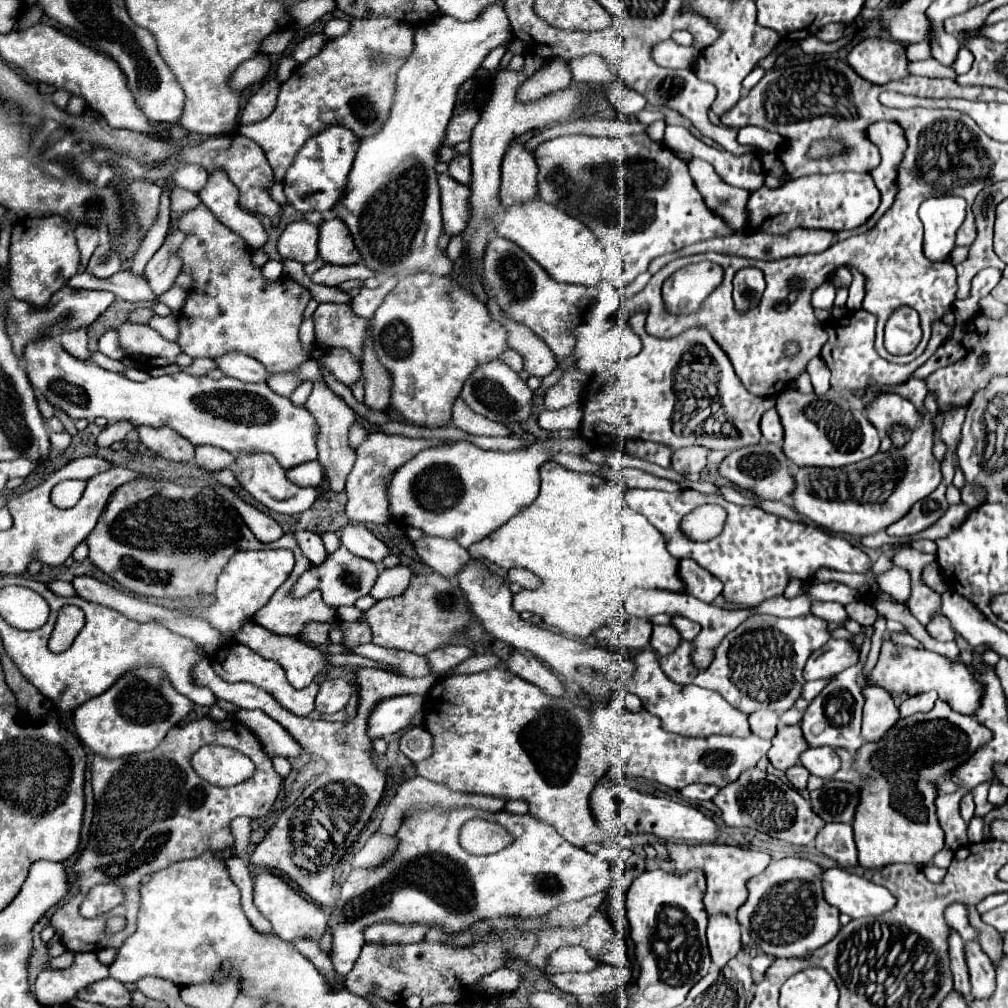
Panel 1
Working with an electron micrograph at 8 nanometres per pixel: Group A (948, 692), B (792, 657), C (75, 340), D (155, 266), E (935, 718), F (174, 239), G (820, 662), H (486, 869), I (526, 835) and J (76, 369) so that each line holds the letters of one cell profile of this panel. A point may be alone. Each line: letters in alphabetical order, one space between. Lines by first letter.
A
B
C
D F
E
G
H I
J

